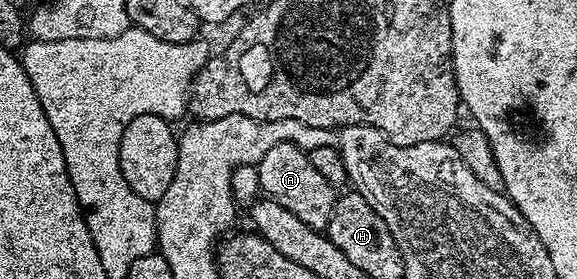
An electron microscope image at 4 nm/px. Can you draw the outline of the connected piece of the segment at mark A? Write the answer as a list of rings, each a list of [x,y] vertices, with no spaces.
[[[291,142],[276,144],[276,148],[268,148],[268,152],[264,152],[257,168],[262,194],[269,201],[288,208],[292,216],[300,216],[300,220],[304,220],[304,224],[313,230],[325,231],[326,225],[332,220],[336,190],[328,184],[328,180],[324,180],[324,176],[320,176],[320,172],[316,172],[316,168],[312,168],[312,160],[307,151]]]

